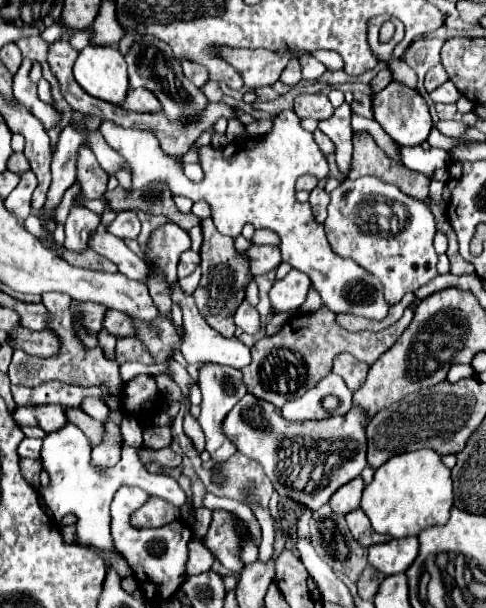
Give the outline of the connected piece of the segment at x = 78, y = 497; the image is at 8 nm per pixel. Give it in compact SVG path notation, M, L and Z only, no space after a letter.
M125 415L121 429L123 429L123 437L125 437L125 447L123 447L121 461L111 469L91 467L89 439L73 423L67 423L65 427L61 427L53 433L47 433L43 439L43 447L41 447L41 461L43 461L45 471L51 477L51 483L47 487L41 486L39 489L41 506L53 517L58 517L58 513L77 515L77 539L81 543L89 543L93 547L111 549L111 551L113 551L113 543L111 543L111 535L109 535L109 505L119 487L123 487L123 485L141 487L149 495L157 495L165 501L173 503L177 509L183 509L189 501L185 491L179 487L179 483L173 477L153 475L139 461L137 451L139 451L139 447L143 447L143 433L139 429L139 421L133 415Z

